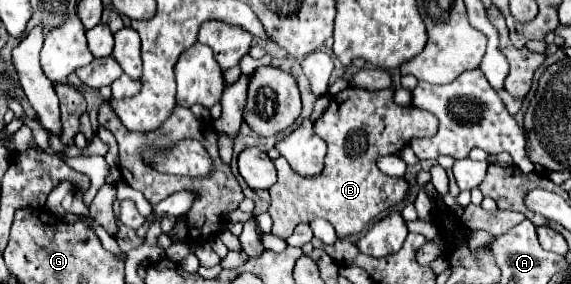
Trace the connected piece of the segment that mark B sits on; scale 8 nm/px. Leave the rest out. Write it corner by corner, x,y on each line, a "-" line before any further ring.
347,87
341,93
331,97
327,111
315,121
315,133
321,135
323,141
327,141
325,169
319,177
299,177
286,159
283,157
275,159
279,179
269,189
271,193
269,215
273,219
271,233
283,239
287,239
299,223
311,223
313,219
319,219
319,217
327,219
335,227
339,239
345,239
345,237
361,233
369,225
369,221
375,219
379,213
387,209
395,209
411,193
411,185
405,179
397,179
397,177
389,177
381,173
377,167
377,159
383,155
399,153
403,147
411,145
411,141
417,137
433,137
433,133
437,133
437,117
433,117
433,113
425,109
397,105
393,101
393,87
381,89
381,91
365,91
359,87

